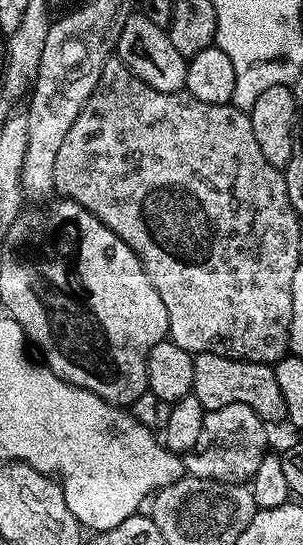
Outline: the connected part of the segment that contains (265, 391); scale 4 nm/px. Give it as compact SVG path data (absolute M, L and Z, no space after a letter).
M212 353L194 356L194 389L192 392L207 411L224 409L224 405L248 405L267 424L286 419L284 393L276 385L273 366L249 363L243 359L229 359Z

